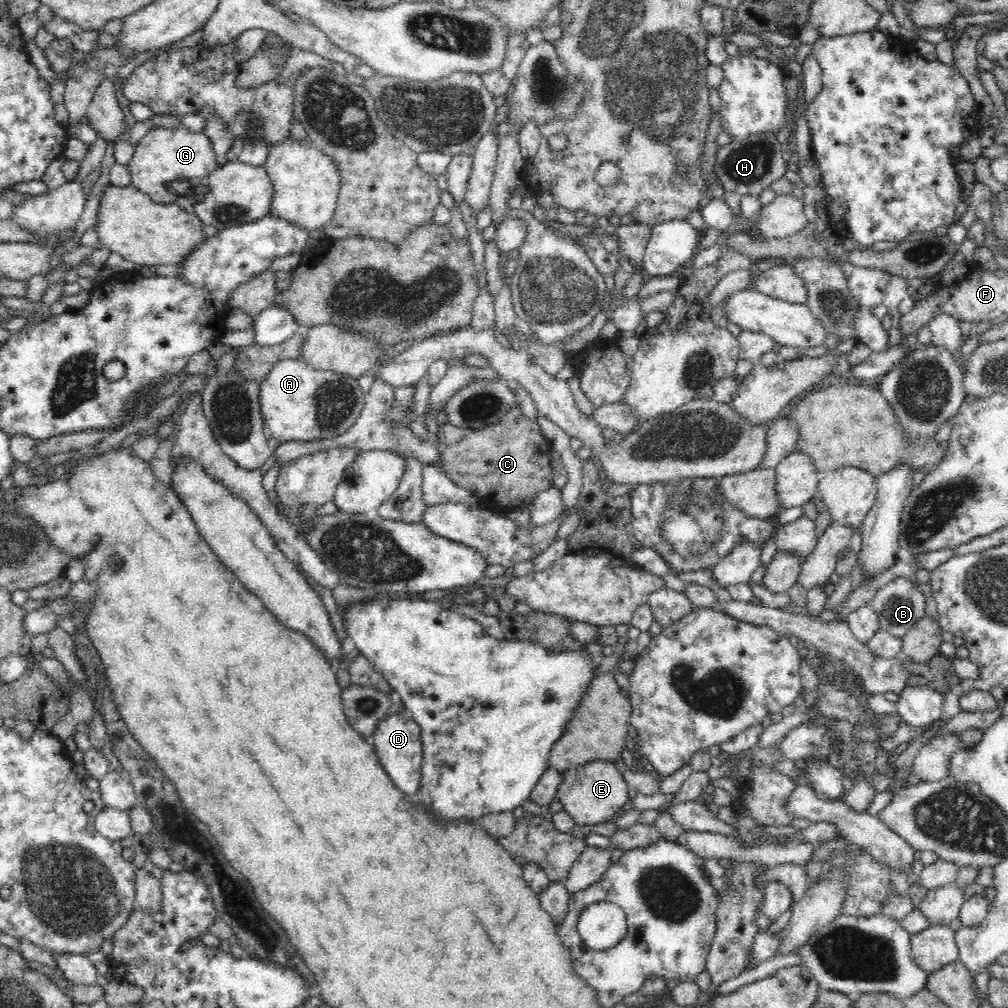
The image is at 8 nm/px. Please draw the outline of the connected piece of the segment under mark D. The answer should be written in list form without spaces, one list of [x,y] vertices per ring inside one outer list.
[[[406,711],[387,715],[380,721],[370,740],[376,747],[384,770],[392,777],[396,786],[402,788],[406,795],[418,797],[424,762],[424,741],[420,725]]]

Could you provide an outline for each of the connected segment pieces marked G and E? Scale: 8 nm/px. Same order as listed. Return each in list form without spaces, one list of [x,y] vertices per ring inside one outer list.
[[[181,122],[176,128],[160,126],[143,132],[138,136],[138,141],[138,147],[127,164],[132,173],[132,184],[148,193],[157,204],[172,204],[177,200],[171,186],[178,179],[210,175],[221,166],[212,140],[204,132],[190,132]]]
[[[594,760],[583,767],[568,768],[564,772],[564,782],[558,790],[558,798],[563,809],[575,820],[578,831],[615,819],[616,812],[620,812],[622,807],[629,806],[632,795],[632,788],[618,768],[606,760]]]

